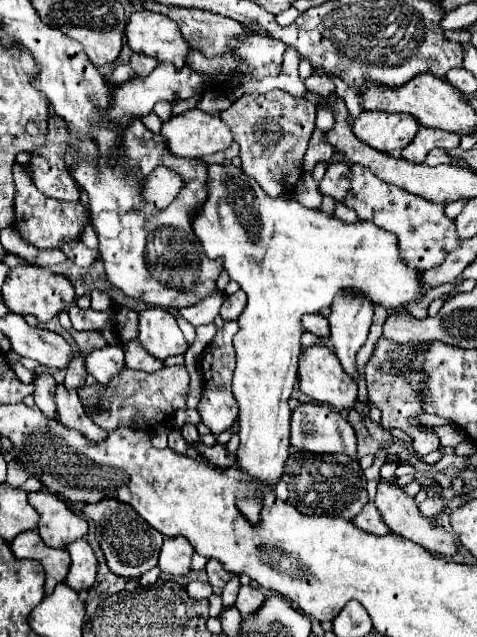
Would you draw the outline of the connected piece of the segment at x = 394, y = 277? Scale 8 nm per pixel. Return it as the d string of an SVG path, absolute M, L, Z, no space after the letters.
M209 165L207 167L207 199L191 219L191 227L201 241L209 259L221 257L223 269L233 281L247 293L247 307L239 315L239 331L233 337L237 351L237 369L233 375L233 397L239 413L239 449L235 453L239 471L265 489L273 489L283 475L285 461L289 459L289 417L287 405L293 385L297 381L297 367L301 357L301 317L317 313L323 307L331 307L333 297L341 289L353 289L367 295L373 303L383 307L401 307L403 303L419 299L425 289L419 283L419 275L411 271L395 249L395 235L389 235L373 223L345 225L337 217L329 217L321 211L307 209L289 195L269 197L259 183L233 165Z

